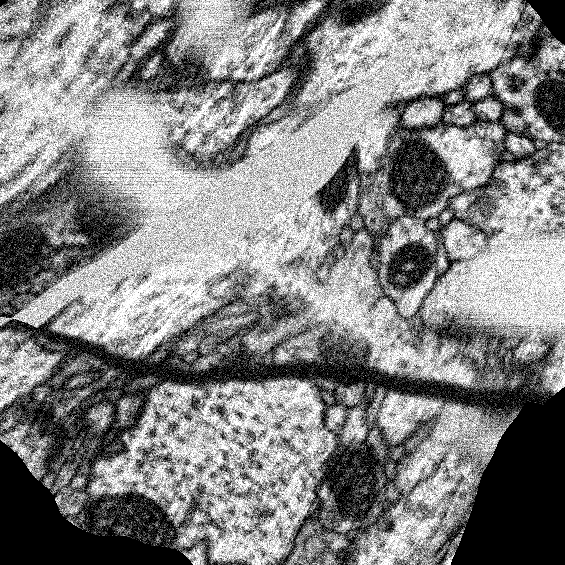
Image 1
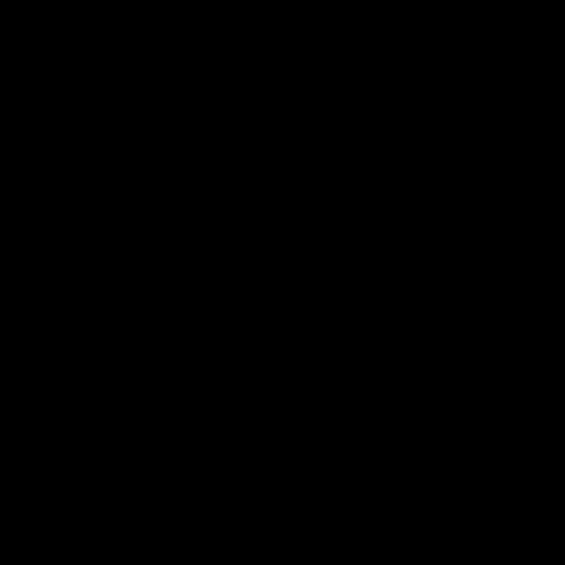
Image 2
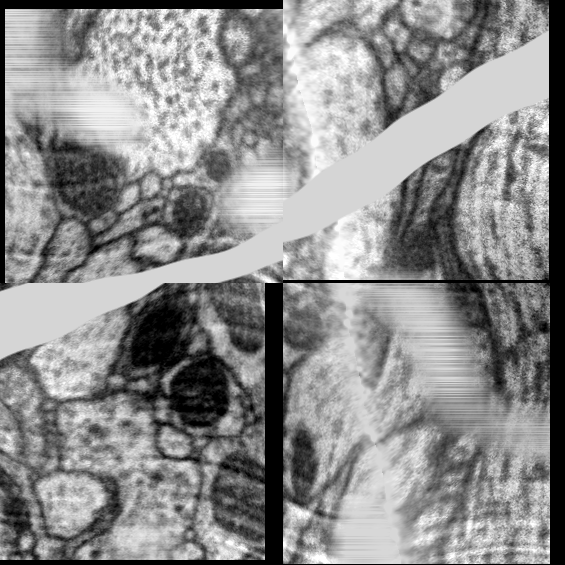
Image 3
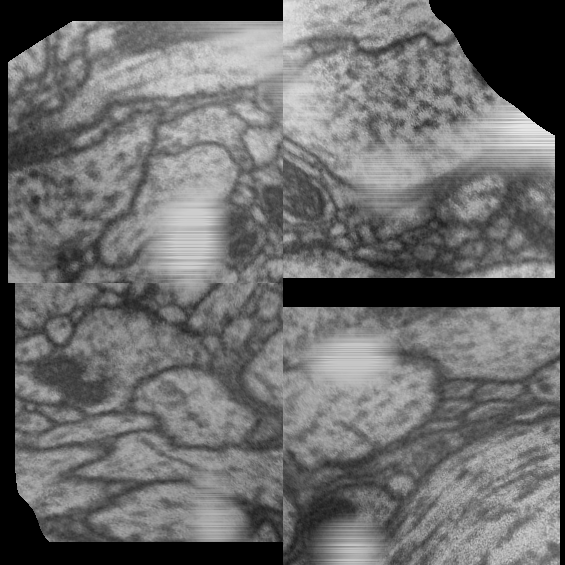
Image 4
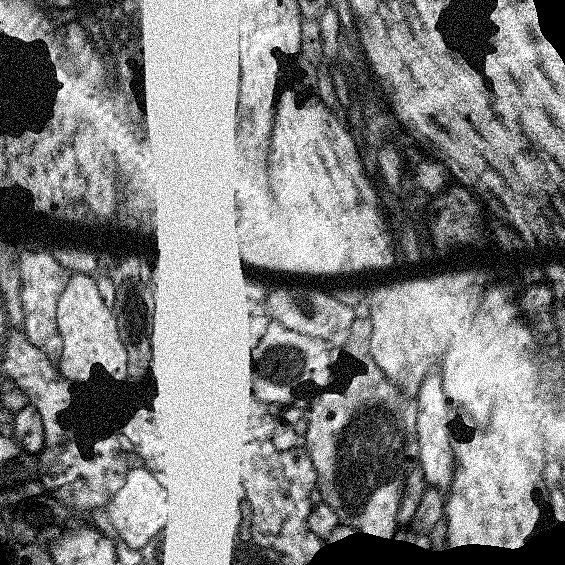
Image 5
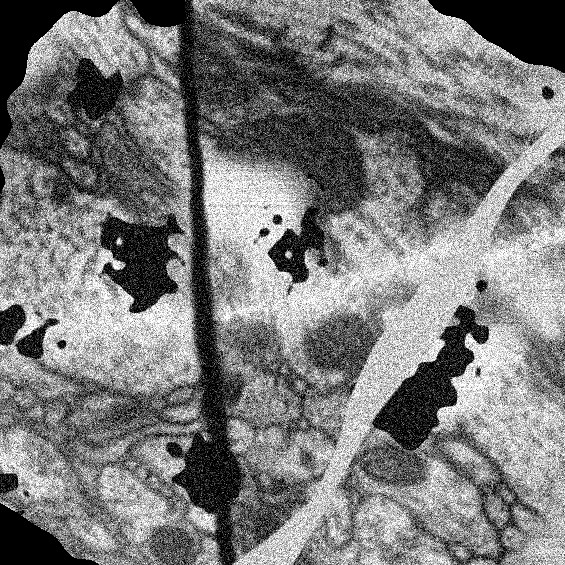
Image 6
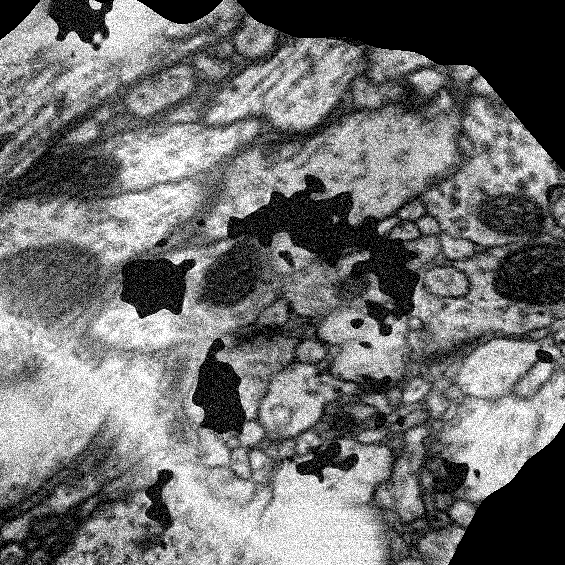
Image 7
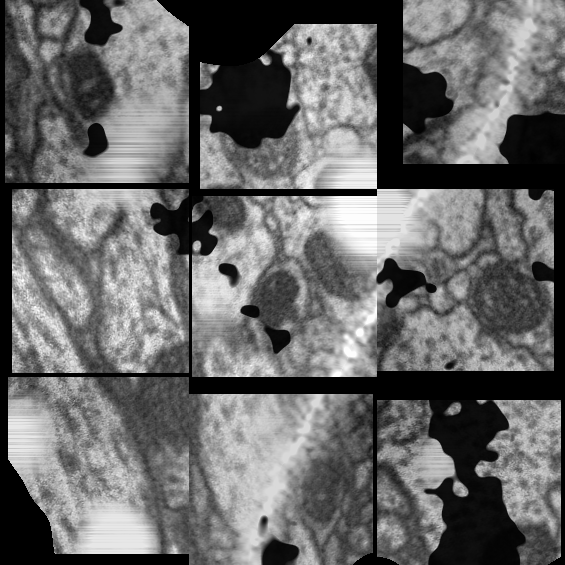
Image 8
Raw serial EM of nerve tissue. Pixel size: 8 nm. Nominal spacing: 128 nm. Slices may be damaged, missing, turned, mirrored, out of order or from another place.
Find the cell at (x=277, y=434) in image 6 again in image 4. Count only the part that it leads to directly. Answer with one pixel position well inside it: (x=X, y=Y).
(x=219, y=277)

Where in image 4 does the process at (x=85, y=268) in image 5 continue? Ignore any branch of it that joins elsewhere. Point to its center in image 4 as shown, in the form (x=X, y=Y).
(x=259, y=142)

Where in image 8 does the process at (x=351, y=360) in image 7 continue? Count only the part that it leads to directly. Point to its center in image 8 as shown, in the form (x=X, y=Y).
(x=343, y=141)

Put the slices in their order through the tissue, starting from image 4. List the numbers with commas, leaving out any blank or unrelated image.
4, 5, 3, 8, 1, 6, 7

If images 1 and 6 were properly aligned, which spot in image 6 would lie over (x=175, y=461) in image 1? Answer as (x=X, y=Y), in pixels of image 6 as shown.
(x=48, y=236)

